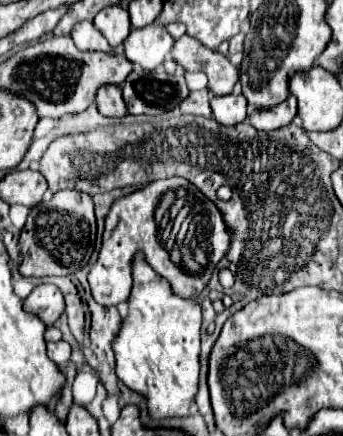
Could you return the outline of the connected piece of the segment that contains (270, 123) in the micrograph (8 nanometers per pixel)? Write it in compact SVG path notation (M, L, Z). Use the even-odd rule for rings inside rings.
M288 96L288 100L272 106L272 108L256 108L256 110L252 110L252 114L248 116L248 122L256 130L270 132L270 130L288 126L294 116L296 116L296 100L292 96Z

